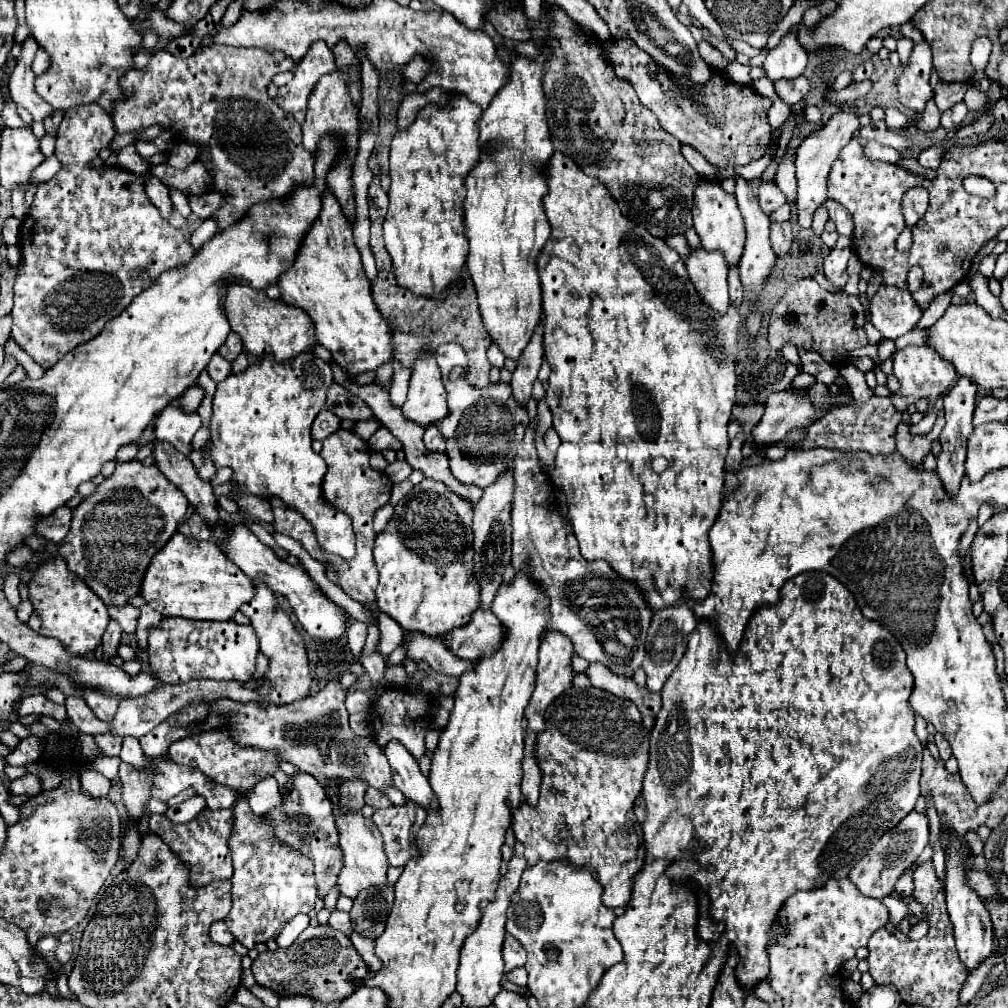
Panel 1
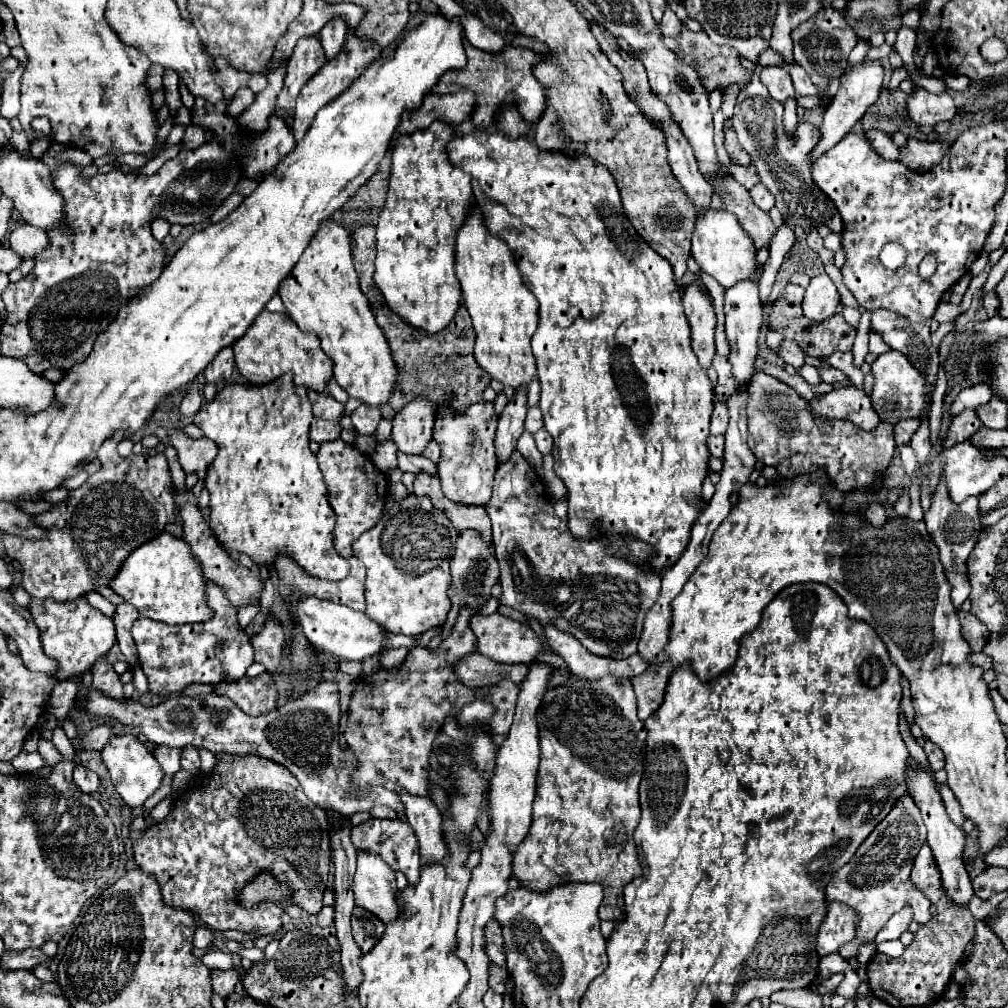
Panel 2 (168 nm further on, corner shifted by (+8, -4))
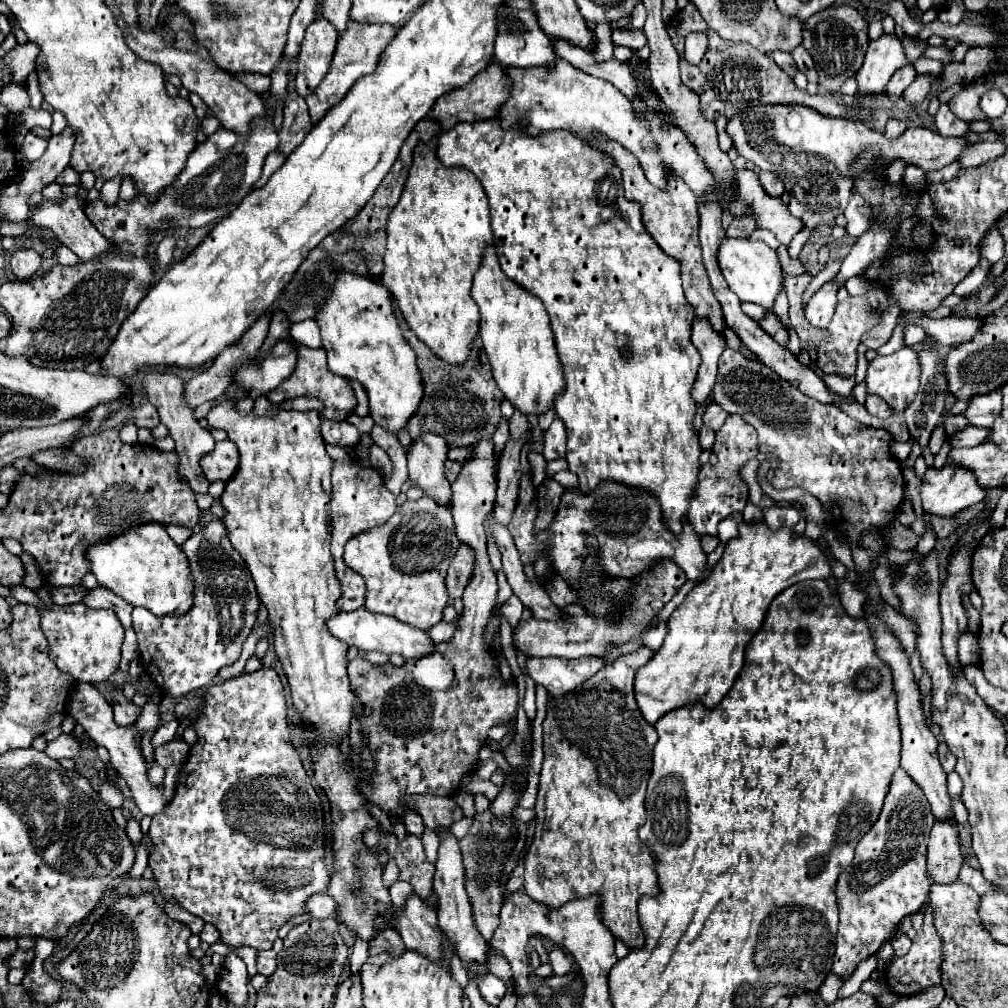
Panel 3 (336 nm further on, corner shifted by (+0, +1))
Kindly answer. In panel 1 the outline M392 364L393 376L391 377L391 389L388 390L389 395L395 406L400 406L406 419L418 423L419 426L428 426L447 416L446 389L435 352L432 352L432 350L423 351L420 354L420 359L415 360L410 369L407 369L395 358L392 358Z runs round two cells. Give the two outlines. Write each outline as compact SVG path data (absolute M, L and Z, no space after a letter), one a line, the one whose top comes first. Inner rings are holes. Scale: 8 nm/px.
M425 350L412 365L406 401L400 406L406 419L419 426L435 424L447 416L446 389L435 352Z
M392 358L393 376L391 377L391 386L388 391L391 401L395 406L403 406L406 401L411 371Z

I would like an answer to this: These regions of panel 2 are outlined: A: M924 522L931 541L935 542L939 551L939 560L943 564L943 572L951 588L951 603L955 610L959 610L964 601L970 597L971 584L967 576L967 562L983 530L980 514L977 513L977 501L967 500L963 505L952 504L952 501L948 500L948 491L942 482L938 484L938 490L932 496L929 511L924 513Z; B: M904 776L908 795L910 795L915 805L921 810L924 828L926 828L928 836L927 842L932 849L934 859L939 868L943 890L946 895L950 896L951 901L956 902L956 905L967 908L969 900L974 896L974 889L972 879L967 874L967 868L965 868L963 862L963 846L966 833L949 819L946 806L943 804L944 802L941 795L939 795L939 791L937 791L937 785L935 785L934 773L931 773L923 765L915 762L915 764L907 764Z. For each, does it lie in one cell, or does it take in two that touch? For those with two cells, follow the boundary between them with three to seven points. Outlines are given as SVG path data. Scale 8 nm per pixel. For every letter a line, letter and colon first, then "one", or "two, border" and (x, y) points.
A: one
B: one

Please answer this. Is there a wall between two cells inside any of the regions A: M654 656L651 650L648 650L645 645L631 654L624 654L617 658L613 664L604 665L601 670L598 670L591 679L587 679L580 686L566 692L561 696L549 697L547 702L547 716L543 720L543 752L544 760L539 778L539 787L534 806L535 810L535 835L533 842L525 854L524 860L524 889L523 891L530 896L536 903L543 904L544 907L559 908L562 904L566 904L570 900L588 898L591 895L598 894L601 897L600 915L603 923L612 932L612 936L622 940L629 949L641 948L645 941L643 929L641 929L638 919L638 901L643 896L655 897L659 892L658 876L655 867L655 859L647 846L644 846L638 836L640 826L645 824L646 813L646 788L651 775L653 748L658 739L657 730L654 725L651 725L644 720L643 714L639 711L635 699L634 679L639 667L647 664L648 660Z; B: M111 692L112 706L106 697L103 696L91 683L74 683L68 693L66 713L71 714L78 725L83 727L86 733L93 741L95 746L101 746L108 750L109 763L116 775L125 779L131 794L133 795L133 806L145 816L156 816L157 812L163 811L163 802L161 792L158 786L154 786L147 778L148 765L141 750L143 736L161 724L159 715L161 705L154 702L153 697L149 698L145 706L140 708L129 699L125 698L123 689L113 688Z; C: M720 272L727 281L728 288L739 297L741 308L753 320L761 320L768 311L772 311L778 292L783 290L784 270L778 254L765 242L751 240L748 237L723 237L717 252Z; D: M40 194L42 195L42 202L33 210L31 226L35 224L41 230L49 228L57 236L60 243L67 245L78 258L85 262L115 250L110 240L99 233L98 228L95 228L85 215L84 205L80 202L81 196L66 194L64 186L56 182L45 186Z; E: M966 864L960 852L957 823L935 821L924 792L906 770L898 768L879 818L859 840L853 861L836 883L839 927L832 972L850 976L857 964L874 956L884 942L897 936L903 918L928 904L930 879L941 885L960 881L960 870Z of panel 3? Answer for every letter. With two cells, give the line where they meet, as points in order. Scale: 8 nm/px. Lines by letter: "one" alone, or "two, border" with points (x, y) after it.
A: one
B: two, border (111, 706), (110, 711), (114, 720), (124, 726), (128, 726), (137, 718), (141, 708)
C: two, border (742, 302), (751, 301), (757, 303), (767, 311)
D: one
E: two, border (936, 821), (930, 829), (926, 846), (925, 868), (930, 878)

